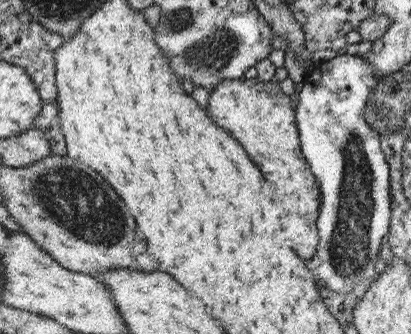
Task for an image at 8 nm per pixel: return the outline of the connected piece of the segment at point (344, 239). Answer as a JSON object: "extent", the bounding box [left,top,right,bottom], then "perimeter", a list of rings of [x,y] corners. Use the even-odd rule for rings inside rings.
{"extent":[294,54,389,295],"perimeter":[[[338,54],[330,60],[313,64],[305,72],[294,105],[299,147],[319,189],[319,215],[315,218],[319,241],[313,255],[319,259],[319,265],[313,269],[314,277],[333,293],[347,295],[357,287],[363,287],[361,283],[373,280],[381,239],[389,229],[389,170],[377,133],[363,119],[365,102],[377,81],[379,77],[373,75],[373,67],[362,56]]]}

